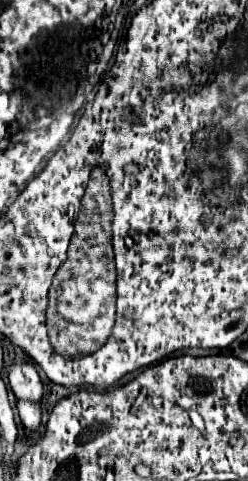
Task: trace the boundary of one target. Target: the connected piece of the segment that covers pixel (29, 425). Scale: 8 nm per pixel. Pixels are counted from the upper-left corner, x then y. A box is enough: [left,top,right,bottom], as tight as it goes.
[17,402,41,432]

